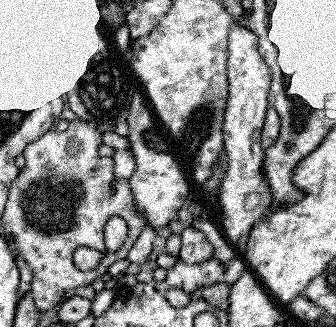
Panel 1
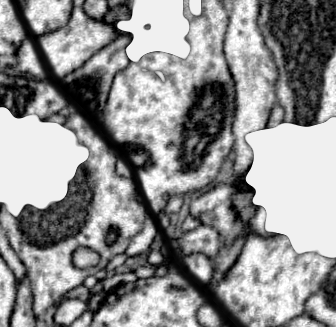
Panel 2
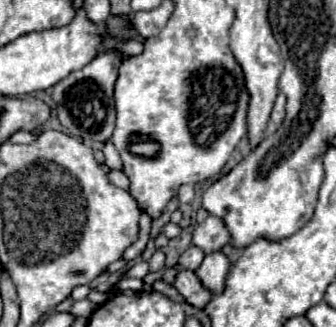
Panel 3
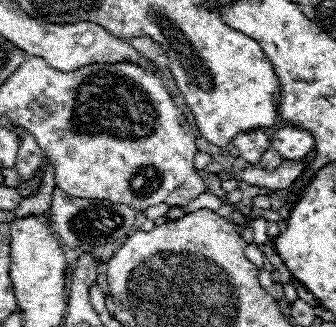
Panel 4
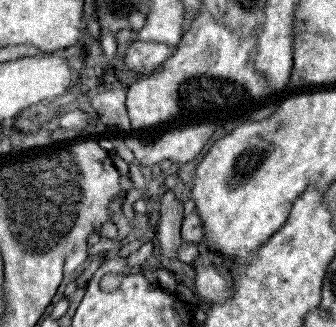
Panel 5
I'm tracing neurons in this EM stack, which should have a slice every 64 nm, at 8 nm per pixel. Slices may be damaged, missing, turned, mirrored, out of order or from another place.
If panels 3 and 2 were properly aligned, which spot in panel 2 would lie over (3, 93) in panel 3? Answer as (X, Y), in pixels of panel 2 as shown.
(26, 78)

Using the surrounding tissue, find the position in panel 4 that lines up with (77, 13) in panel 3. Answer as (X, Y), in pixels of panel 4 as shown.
(0, 215)

